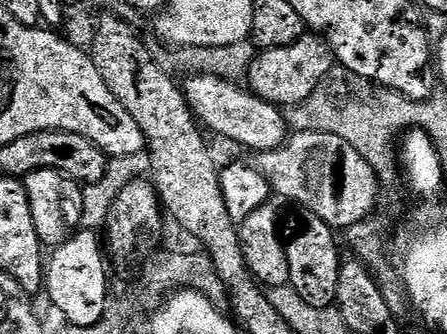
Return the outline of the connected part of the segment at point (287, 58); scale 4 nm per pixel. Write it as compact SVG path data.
M306 33L291 45L276 47L270 51L254 54L253 64L247 72L248 90L263 101L273 103L279 108L288 109L304 104L324 75L335 66L333 51L319 35Z

